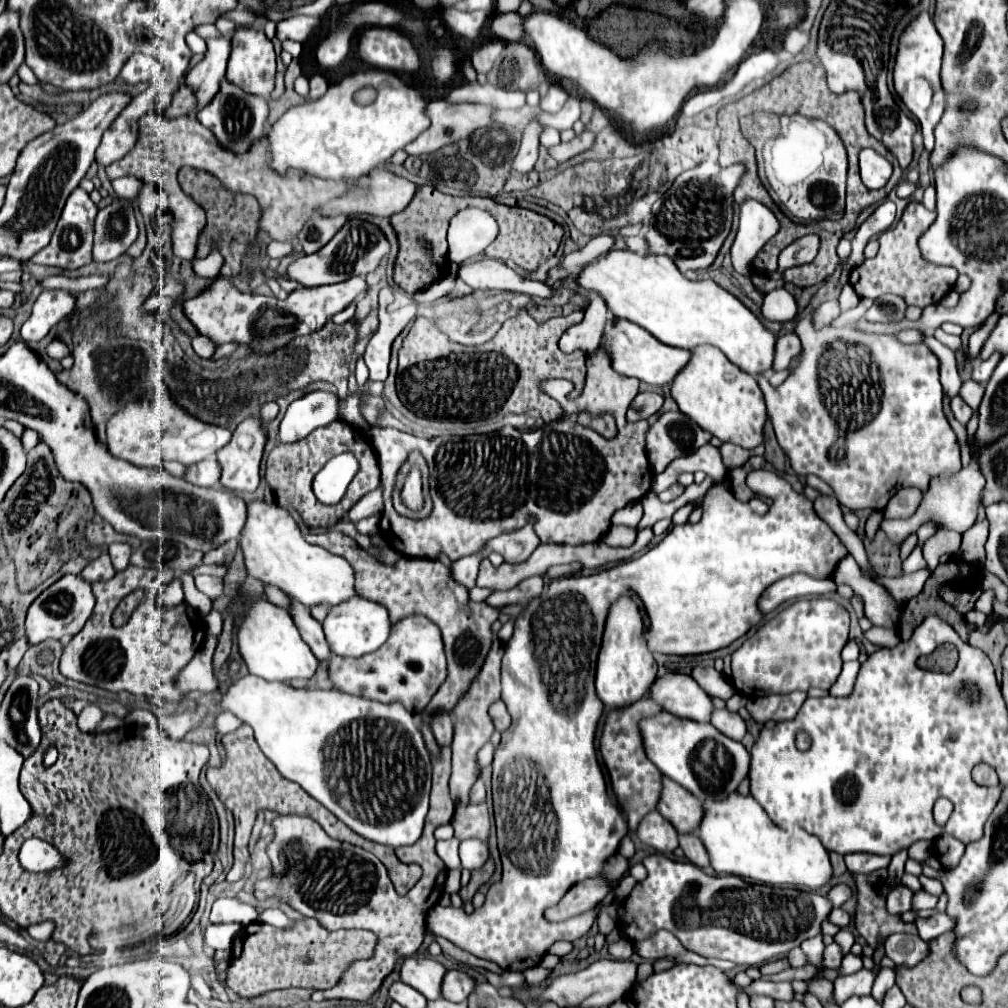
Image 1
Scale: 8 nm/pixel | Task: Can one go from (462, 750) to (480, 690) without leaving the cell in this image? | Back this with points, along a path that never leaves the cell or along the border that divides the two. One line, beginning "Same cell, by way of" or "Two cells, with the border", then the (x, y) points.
Same cell, by way of (461, 719)

